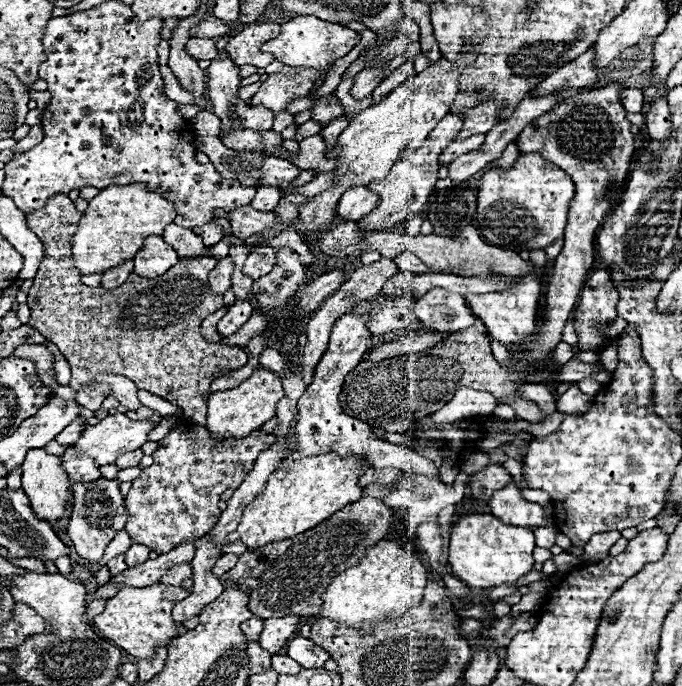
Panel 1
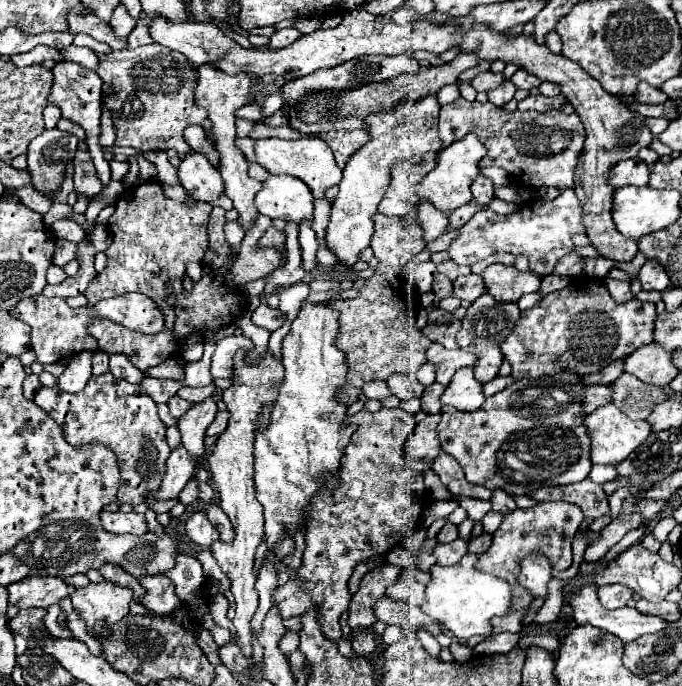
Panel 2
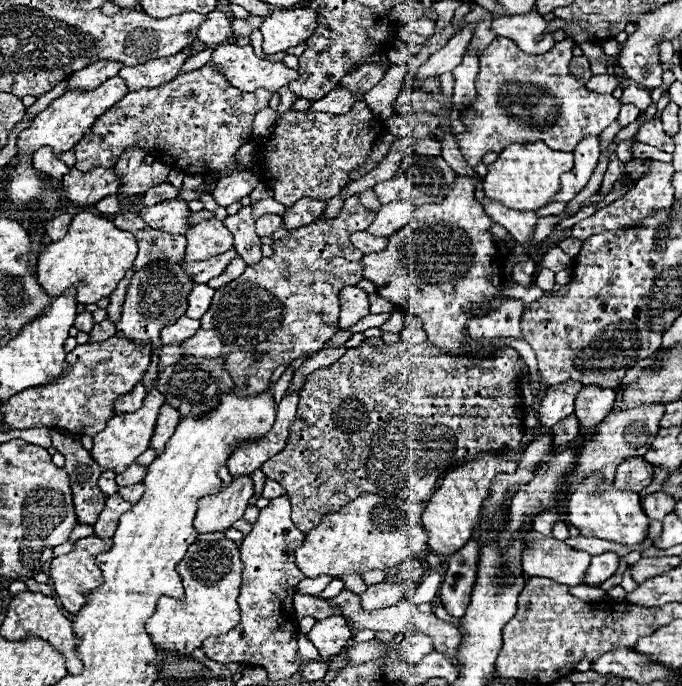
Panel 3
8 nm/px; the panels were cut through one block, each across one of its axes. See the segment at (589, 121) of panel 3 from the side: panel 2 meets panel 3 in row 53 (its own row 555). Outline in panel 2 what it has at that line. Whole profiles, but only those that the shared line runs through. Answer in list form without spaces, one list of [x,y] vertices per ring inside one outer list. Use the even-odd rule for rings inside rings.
[[[540,502],[534,508],[528,510],[520,510],[516,508],[512,514],[506,514],[500,528],[492,534],[492,546],[488,548],[486,554],[482,554],[478,558],[478,568],[484,572],[490,572],[494,576],[500,576],[504,580],[510,580],[512,584],[512,592],[514,592],[514,600],[512,600],[512,608],[510,610],[518,610],[528,606],[534,598],[532,594],[524,592],[524,588],[520,588],[516,584],[516,576],[518,576],[518,566],[520,560],[530,552],[530,550],[540,550],[548,556],[548,560],[552,560],[552,568],[554,570],[566,570],[572,564],[572,538],[578,532],[578,528],[582,526],[584,516],[580,512],[580,508],[576,508],[574,504],[568,502]]]

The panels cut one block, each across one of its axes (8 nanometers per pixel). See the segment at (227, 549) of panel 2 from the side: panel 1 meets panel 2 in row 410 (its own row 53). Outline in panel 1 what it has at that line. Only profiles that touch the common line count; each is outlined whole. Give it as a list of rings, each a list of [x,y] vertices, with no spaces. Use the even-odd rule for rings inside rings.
[[[252,24],[230,38],[230,42],[226,44],[226,52],[236,66],[252,64],[256,68],[266,68],[274,58],[272,54],[260,52],[260,46],[276,38],[276,34],[280,34],[278,24]]]

